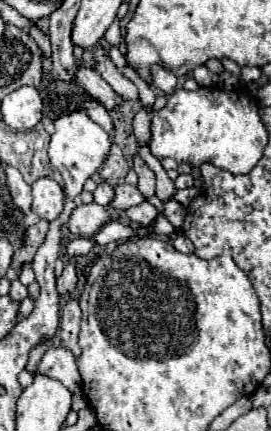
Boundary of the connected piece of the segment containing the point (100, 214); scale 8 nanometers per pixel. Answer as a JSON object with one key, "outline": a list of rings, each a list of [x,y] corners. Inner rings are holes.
{"outline":[[[90,202],[90,204],[80,204],[74,208],[70,220],[68,220],[68,230],[74,236],[80,238],[90,238],[94,236],[106,222],[110,220],[110,214],[104,206]]]}

